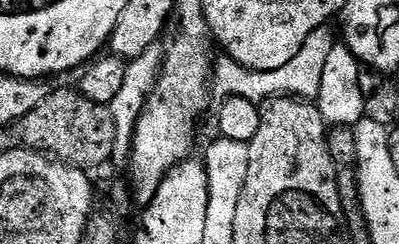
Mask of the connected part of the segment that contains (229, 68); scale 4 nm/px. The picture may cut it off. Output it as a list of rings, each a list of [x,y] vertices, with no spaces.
[[[321,26],[308,36],[304,41],[299,55],[291,59],[286,66],[271,72],[255,72],[234,60],[223,57],[215,65],[214,77],[211,82],[211,97],[216,104],[221,104],[229,98],[251,99],[258,105],[276,96],[296,96],[300,100],[313,101],[319,93],[319,86],[323,81],[324,66],[328,56],[334,50],[337,39],[333,37],[330,26]]]

